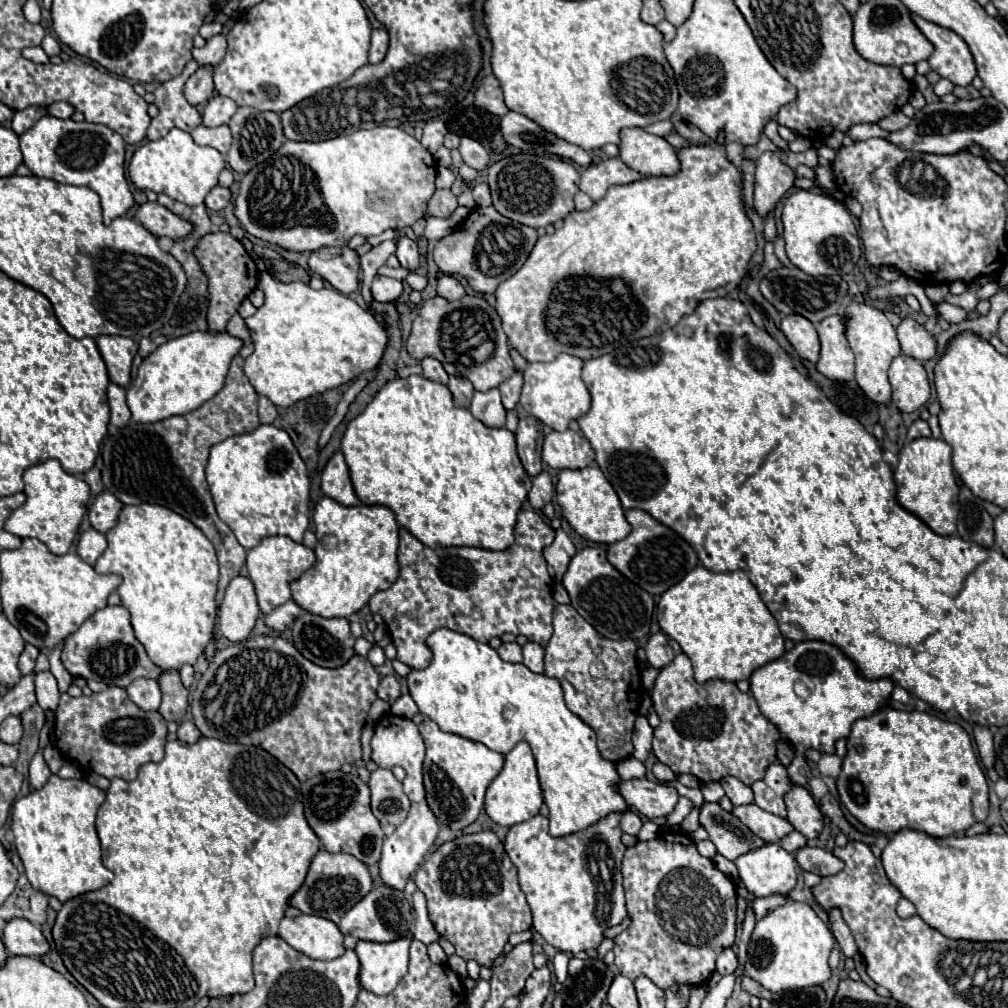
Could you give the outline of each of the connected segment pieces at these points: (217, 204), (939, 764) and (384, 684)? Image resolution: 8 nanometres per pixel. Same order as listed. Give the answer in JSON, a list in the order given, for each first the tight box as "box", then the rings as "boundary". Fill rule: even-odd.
[{"box":[205,186,231,212],"boundary":[[[215,186],[205,198],[205,206],[209,210],[217,210],[217,212],[227,208],[229,202],[231,202],[231,190],[225,188],[225,186]]]},{"box":[837,708,989,838],"boundary":[[[881,708],[869,718],[853,724],[847,740],[847,756],[837,778],[837,790],[845,808],[867,828],[895,834],[903,828],[921,830],[935,838],[965,832],[975,822],[985,822],[989,808],[989,790],[983,770],[979,768],[967,732],[953,722],[943,722],[919,710],[891,710]]]},{"box":[377,676,401,702],"boundary":[[[385,676],[381,678],[381,684],[377,688],[377,696],[385,702],[393,702],[395,698],[399,698],[401,690],[399,690],[399,682],[395,676]]]}]

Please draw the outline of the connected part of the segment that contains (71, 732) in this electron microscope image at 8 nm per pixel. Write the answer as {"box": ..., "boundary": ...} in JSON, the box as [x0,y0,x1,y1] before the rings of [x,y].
{"box":[55,686,167,780],"boundary":[[[109,686],[103,692],[93,692],[91,696],[79,696],[71,698],[69,694],[61,694],[59,708],[55,710],[55,746],[61,750],[61,754],[73,762],[77,762],[81,768],[89,772],[97,772],[105,778],[123,778],[123,780],[135,780],[137,770],[147,762],[159,762],[163,758],[163,748],[167,742],[167,722],[159,712],[145,712],[139,706],[131,702],[127,692],[119,686]]]}

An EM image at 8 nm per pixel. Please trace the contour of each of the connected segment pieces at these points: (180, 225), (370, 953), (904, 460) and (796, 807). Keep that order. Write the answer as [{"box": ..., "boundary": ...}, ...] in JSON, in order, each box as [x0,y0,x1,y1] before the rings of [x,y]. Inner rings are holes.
[{"box":[137,202,193,238],"boundary":[[[145,202],[137,210],[137,220],[157,238],[169,236],[169,238],[187,238],[191,234],[193,226],[189,220],[183,220],[181,216],[173,214],[165,206],[157,202]]]},{"box":[355,932,411,996],"boundary":[[[411,932],[395,942],[359,940],[355,952],[361,962],[361,986],[379,996],[393,992],[399,980],[407,974],[411,940]]]},{"box":[895,438,959,534],"boundary":[[[917,438],[905,444],[899,452],[899,464],[895,468],[897,500],[899,504],[923,520],[937,534],[953,534],[957,530],[959,484],[951,466],[951,448],[945,440]]]},{"box":[785,786,823,838],"boundary":[[[793,786],[787,792],[785,804],[787,804],[787,820],[805,838],[815,838],[823,830],[823,814],[819,812],[807,788]]]}]

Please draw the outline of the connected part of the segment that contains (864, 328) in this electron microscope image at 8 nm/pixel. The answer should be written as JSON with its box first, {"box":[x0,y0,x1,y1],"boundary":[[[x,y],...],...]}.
{"box":[845,302,901,404],"boundary":[[[851,302],[845,308],[847,318],[847,340],[855,354],[855,380],[859,388],[875,402],[875,404],[887,404],[891,402],[891,384],[887,380],[889,364],[895,356],[901,354],[901,346],[895,334],[895,328],[887,320],[887,316],[863,302]]]}

